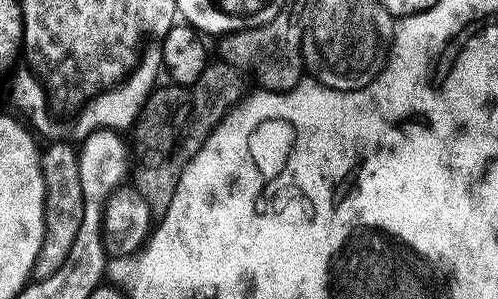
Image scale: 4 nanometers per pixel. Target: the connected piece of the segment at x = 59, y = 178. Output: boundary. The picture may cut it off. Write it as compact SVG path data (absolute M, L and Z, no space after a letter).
M59 141L56 145L42 150L39 162L45 179L47 198L45 199L45 235L35 264L36 278L48 277L61 271L65 259L69 259L69 251L73 251L73 243L77 239L77 231L81 231L81 223L85 215L85 194L81 192L79 149Z

